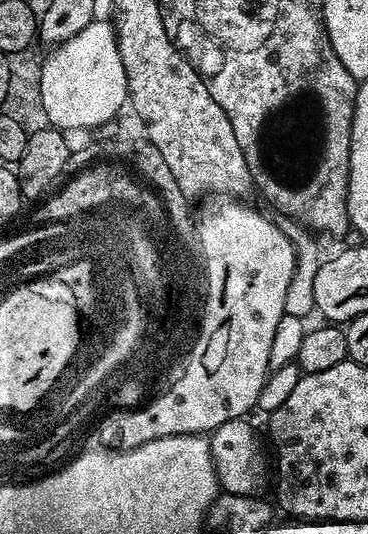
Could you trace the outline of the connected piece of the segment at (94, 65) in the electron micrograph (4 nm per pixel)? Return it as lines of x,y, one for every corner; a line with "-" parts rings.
101,18
94,19
79,34
48,52
47,58
41,62
40,98
43,99
44,113
52,127
61,131
73,128
95,130
115,118
118,111
126,105
126,71
123,70
122,58
119,57
114,25
101,21

